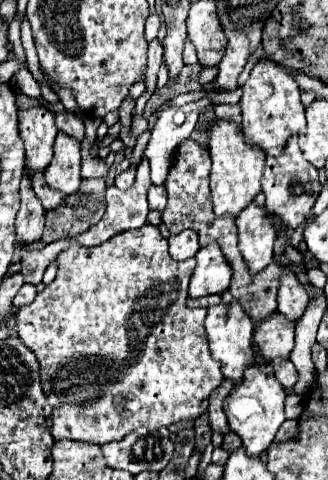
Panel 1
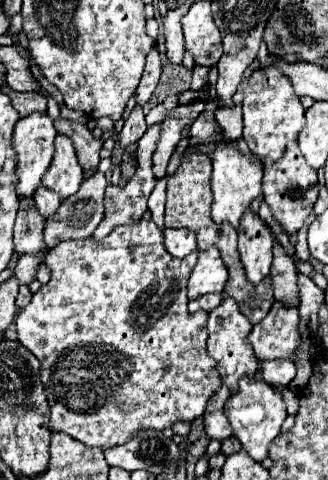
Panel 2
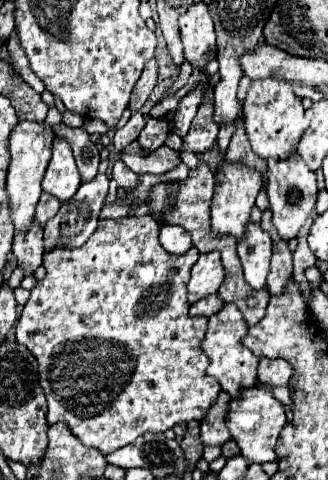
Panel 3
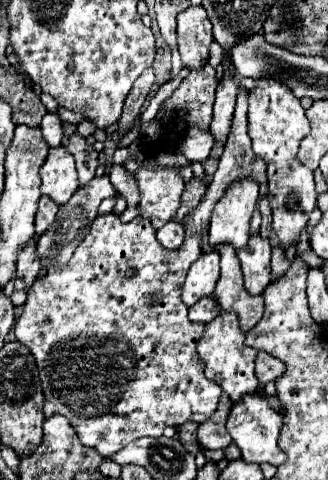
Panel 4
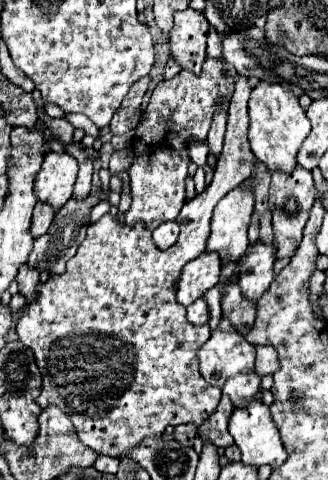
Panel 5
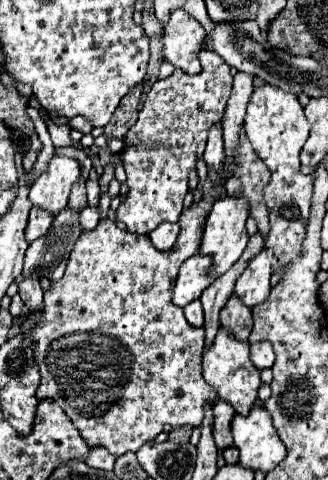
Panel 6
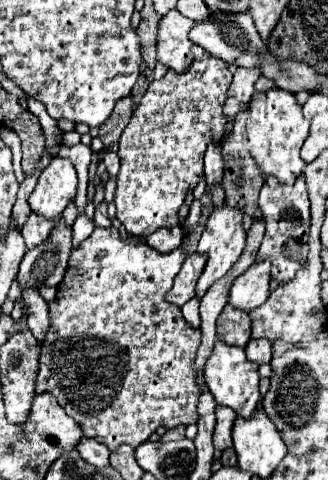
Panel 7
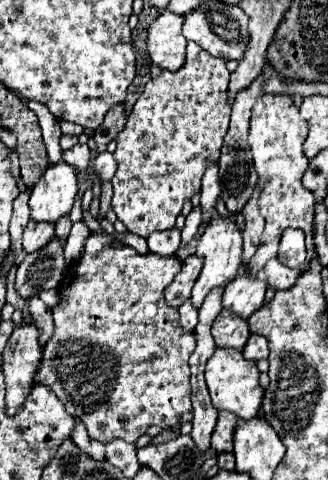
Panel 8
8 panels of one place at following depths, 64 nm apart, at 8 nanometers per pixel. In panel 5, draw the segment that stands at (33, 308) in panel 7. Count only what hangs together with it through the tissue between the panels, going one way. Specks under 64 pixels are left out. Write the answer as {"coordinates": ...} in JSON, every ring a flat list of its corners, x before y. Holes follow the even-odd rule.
{"coordinates":[[24,262,18,270,16,280,18,280,20,292,26,296,26,300,34,300,36,298,36,284,38,284,38,270,30,268,28,262]]}

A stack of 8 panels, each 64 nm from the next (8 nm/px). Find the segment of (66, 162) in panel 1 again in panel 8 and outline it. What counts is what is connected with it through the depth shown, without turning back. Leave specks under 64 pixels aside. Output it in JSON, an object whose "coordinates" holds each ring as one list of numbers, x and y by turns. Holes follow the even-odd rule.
{"coordinates":[[64,160,50,164,30,196,30,216,40,222,56,222,72,210,78,192,78,172]]}

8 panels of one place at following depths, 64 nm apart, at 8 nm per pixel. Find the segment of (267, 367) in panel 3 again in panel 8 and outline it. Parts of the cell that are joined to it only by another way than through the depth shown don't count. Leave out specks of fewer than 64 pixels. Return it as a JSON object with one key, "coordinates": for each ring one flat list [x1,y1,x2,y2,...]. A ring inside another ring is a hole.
{"coordinates":[[252,334,244,346,244,358,248,360,266,360,268,358,268,340,264,336]]}

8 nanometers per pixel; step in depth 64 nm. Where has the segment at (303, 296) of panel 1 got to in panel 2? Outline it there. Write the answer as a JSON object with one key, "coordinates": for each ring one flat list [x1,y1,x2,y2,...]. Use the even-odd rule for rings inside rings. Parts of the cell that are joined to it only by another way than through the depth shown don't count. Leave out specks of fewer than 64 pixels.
{"coordinates":[[274,244,274,264,270,270,272,276,272,284,274,284,274,298,282,304,286,304,286,308,298,308,300,306,300,294,298,294,298,272,294,268,294,262,290,260,290,256,286,256,284,248,278,244]]}

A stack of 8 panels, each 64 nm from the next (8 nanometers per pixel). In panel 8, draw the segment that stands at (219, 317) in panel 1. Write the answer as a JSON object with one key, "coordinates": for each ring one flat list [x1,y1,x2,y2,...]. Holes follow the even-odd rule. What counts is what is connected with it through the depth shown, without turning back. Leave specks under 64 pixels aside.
{"coordinates":[[216,348,212,358,206,364,206,384,212,396,212,404,216,410,234,412,238,418,250,420,260,414,264,390,258,384,258,368,256,362,250,362,242,356,242,350,234,348]]}

